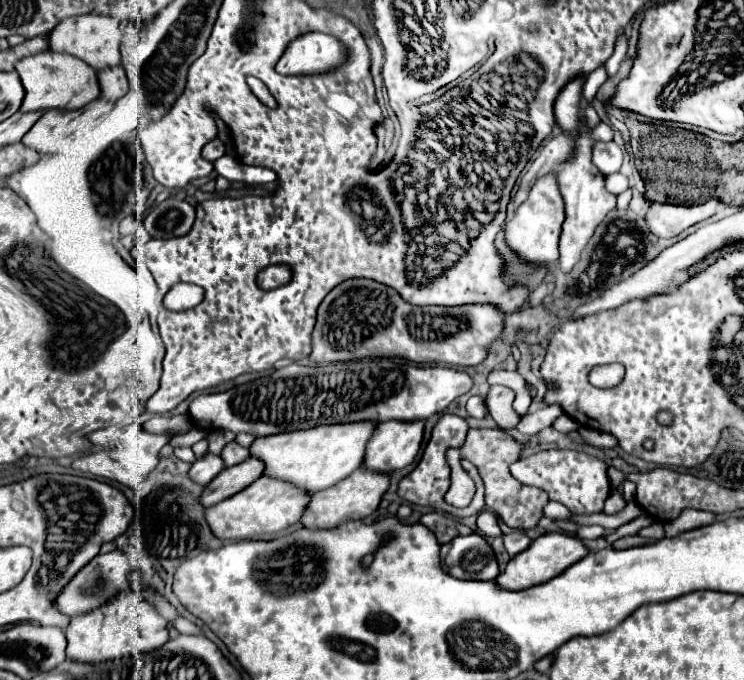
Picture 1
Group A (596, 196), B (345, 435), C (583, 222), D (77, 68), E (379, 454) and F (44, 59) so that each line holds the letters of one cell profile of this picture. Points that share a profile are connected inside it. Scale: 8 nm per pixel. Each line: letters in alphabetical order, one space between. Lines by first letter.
A C
B
D F
E

